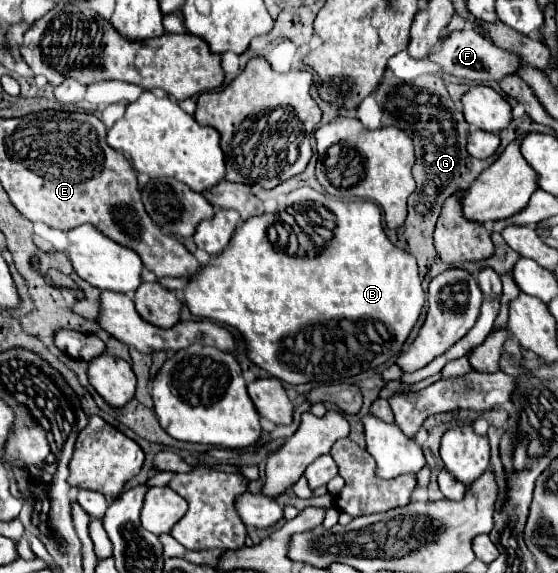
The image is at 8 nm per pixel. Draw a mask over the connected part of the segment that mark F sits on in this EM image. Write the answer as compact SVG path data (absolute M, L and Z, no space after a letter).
M462 29L462 31L452 31L446 37L440 37L436 43L436 49L428 53L426 61L438 65L446 75L454 75L460 79L468 81L500 81L504 75L516 73L520 67L520 57L514 57L514 53L508 53L488 39L484 39L480 33L474 29Z

